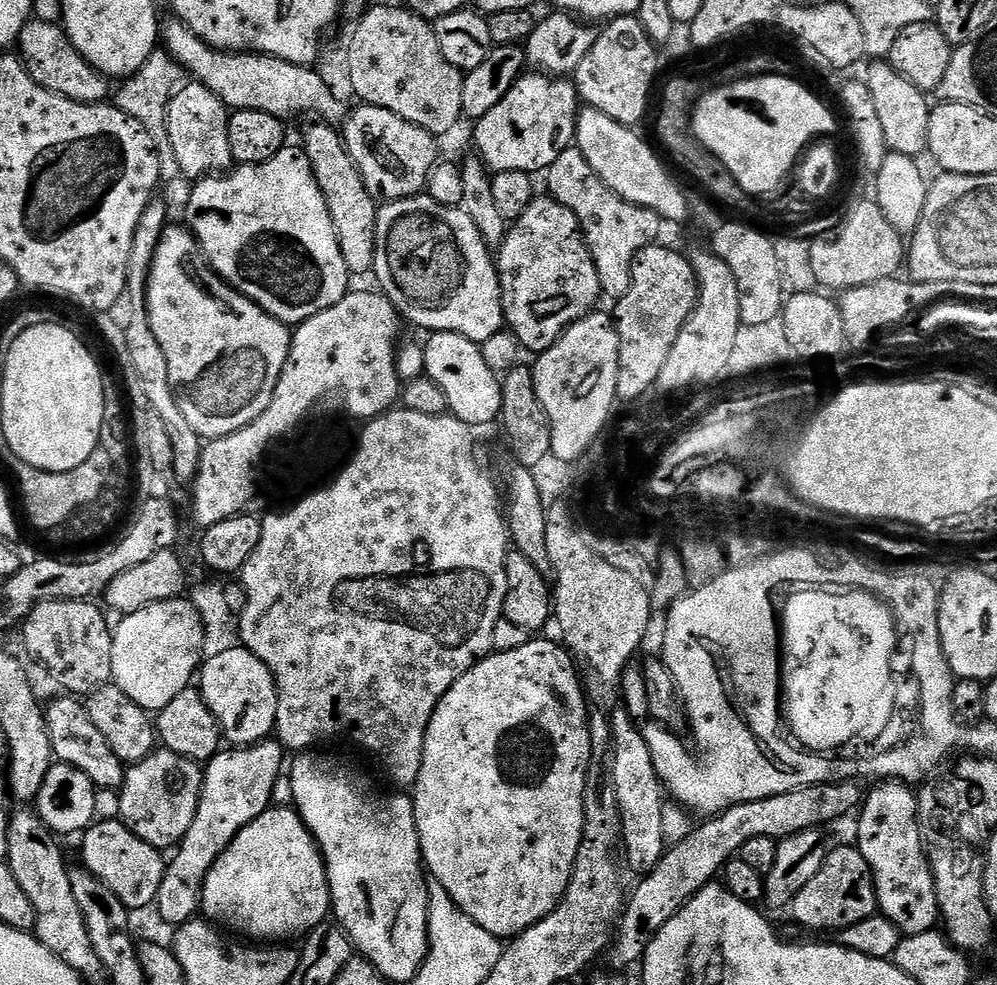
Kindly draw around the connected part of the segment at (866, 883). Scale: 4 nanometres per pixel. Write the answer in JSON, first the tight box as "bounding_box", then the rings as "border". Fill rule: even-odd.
{"bounding_box":[790,847,877,934],"border":[[[833,847],[826,862],[818,874],[794,898],[790,915],[804,928],[813,928],[816,932],[839,934],[844,928],[854,926],[866,918],[877,915],[876,887],[872,881],[872,871],[862,858],[859,848]]]}

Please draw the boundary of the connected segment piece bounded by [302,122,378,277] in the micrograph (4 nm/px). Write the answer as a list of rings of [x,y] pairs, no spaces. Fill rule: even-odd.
[[[312,122],[304,132],[302,147],[306,158],[310,158],[310,166],[314,170],[314,178],[322,190],[322,198],[326,198],[326,206],[330,210],[330,218],[334,218],[334,230],[338,234],[338,246],[342,246],[342,259],[346,261],[349,273],[353,277],[364,276],[373,271],[376,262],[376,227],[378,226],[378,202],[366,190],[366,182],[354,162],[350,158],[348,147],[344,145],[344,137],[339,131],[332,129],[328,122]]]

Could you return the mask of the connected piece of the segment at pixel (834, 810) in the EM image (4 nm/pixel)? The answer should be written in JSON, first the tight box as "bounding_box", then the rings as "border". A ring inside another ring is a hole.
{"bounding_box":[610,779,862,968],"border":[[[837,779],[831,784],[791,788],[786,794],[774,794],[770,798],[736,804],[719,816],[705,819],[702,822],[704,824],[693,827],[689,836],[675,841],[665,851],[654,870],[635,881],[636,889],[633,892],[631,889],[614,928],[614,939],[610,944],[613,966],[628,968],[631,964],[639,965],[662,926],[666,926],[666,922],[678,914],[689,898],[713,883],[723,873],[725,864],[740,853],[750,838],[774,838],[779,842],[802,830],[823,829],[824,824],[832,824],[851,812],[853,815],[862,803],[859,786],[856,780]]]}

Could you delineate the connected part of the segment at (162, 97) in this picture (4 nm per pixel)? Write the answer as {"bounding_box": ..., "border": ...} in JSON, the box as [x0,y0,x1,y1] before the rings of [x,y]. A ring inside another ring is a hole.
{"bounding_box":[114,50,185,182],"border":[[[157,50],[150,54],[148,61],[133,76],[127,77],[121,83],[124,85],[121,86],[116,100],[114,96],[115,107],[130,114],[130,118],[138,118],[138,122],[142,122],[142,126],[148,131],[150,138],[154,138],[154,146],[160,163],[160,178],[164,182],[181,179],[178,158],[174,158],[174,146],[170,146],[170,134],[166,130],[166,114],[172,96],[179,88],[183,88],[185,83],[184,67],[167,50]]]}

